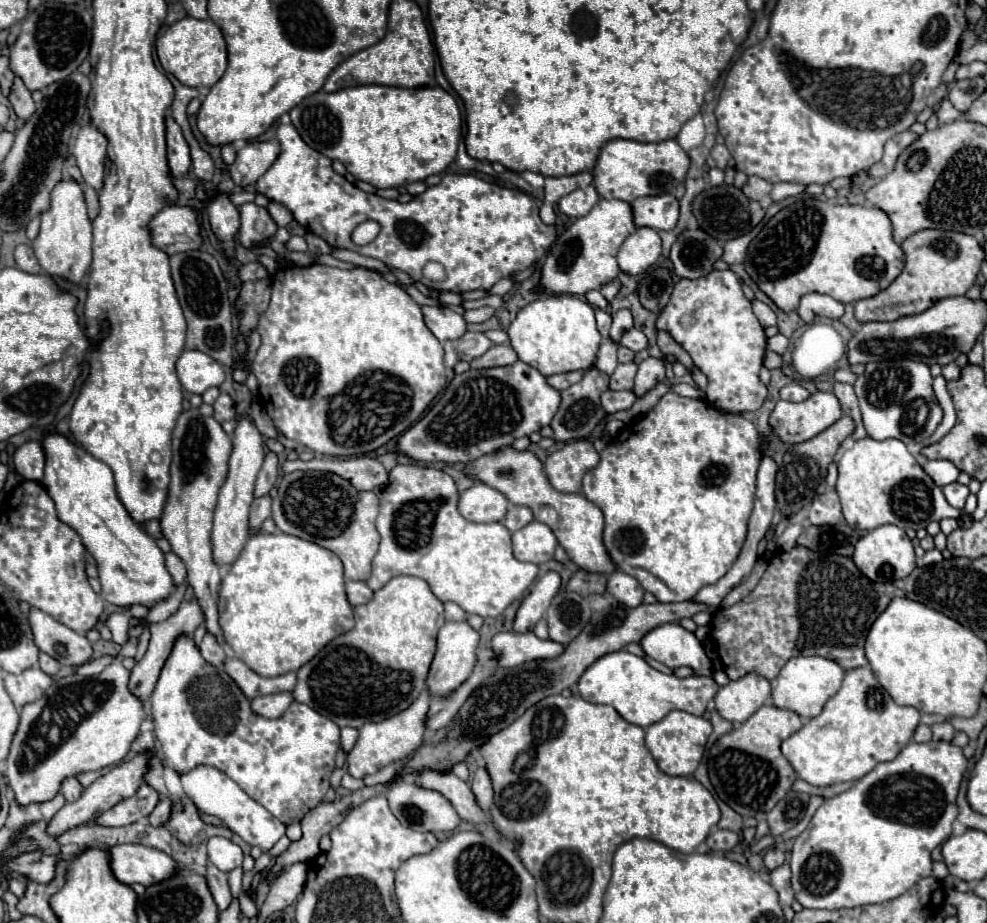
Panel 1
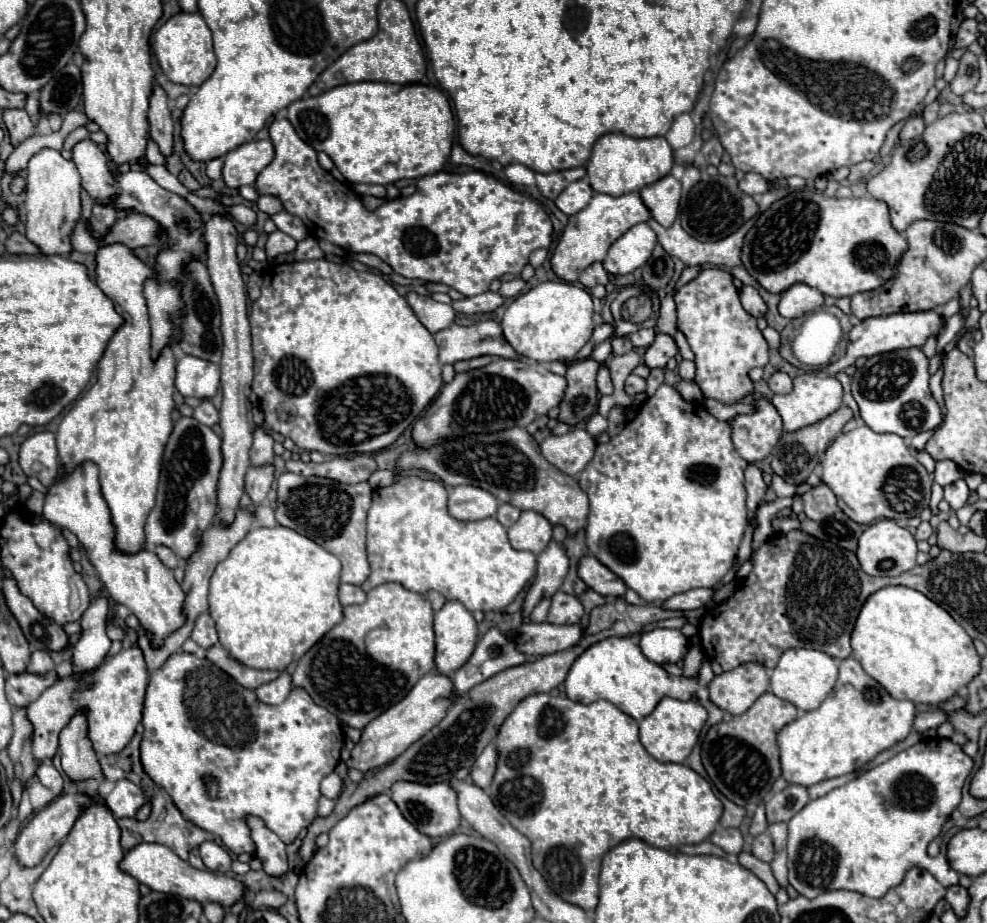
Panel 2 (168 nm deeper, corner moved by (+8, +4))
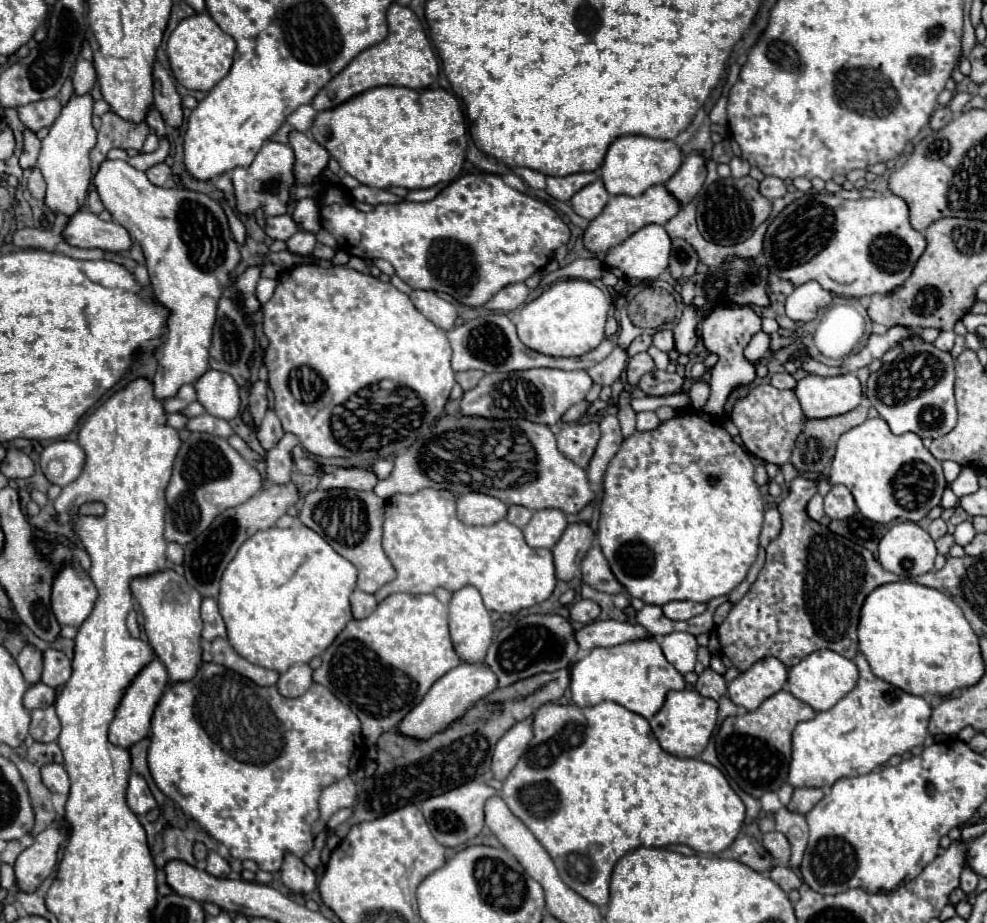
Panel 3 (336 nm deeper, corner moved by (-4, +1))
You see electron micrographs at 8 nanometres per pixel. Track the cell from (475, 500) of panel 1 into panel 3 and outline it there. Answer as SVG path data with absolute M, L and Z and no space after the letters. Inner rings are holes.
M466 493L458 499L458 517L466 525L494 525L506 517L508 505L482 493Z

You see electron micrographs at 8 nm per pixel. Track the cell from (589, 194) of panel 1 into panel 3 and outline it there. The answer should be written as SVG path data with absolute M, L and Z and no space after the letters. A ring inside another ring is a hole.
M598 179L598 181L586 185L582 191L578 191L578 193L570 199L570 203L572 203L572 209L574 209L580 217L584 217L584 219L594 219L594 217L602 211L602 207L608 203L608 199L610 199L610 195L608 195L608 191L604 189L604 183Z

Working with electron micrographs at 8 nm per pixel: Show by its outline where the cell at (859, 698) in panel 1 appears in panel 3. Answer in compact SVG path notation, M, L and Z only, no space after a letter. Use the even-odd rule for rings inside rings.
M862 653L854 657L854 663L860 671L860 679L856 687L842 697L832 709L816 713L814 719L802 721L796 725L792 733L792 763L790 763L790 775L788 783L792 787L820 787L828 789L842 777L854 777L854 775L866 775L874 771L876 767L884 765L894 755L904 755L912 747L922 745L928 737L928 719L930 719L930 705L924 701L924 697L916 697L910 693L904 693L902 689L878 679L872 671L868 661Z

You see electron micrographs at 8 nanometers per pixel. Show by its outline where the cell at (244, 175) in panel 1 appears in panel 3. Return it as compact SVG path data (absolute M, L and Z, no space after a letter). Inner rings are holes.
M266 141L250 167L232 169L232 183L238 201L238 211L252 213L254 209L262 207L266 215L284 215L288 209L290 189L294 185L292 165L294 165L294 153L290 145Z

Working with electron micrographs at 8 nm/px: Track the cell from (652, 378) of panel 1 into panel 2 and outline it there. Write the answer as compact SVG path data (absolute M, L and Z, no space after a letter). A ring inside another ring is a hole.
M658 334L654 344L648 346L646 350L646 356L644 356L644 364L648 368L664 368L666 362L676 356L678 352L678 346L676 346L676 340L670 336L670 334Z

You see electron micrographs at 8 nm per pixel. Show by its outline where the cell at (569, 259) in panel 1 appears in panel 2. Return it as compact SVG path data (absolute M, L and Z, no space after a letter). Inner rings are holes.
M596 192L592 196L590 204L582 212L570 216L570 220L558 240L558 246L552 254L554 272L566 282L576 282L580 270L584 270L592 262L602 262L606 258L606 252L612 246L612 242L616 242L634 224L646 222L648 218L650 218L650 210L642 202L640 192L630 192L624 196L608 196L608 194Z

